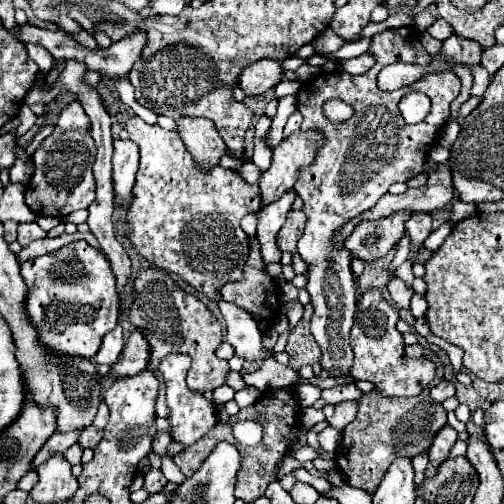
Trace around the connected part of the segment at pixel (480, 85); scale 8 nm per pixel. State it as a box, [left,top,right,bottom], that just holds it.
[470,64,490,96]

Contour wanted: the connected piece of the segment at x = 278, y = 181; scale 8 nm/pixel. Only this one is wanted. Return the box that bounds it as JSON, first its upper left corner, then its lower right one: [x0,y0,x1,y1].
[258,130,324,206]

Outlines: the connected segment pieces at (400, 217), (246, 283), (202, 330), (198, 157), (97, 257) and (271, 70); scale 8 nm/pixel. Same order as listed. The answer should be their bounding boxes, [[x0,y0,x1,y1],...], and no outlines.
[[346,210,410,262],[220,236,280,328],[130,266,230,416],[176,116,226,168],[20,242,120,358],[238,60,282,96]]

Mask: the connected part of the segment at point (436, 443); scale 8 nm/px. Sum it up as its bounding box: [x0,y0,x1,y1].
[424,424,458,476]

